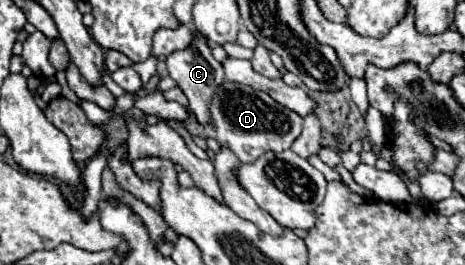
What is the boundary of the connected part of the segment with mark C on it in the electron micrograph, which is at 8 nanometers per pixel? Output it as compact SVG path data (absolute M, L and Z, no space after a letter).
M196 32L196 42L192 42L192 46L184 48L184 50L176 50L176 54L170 54L166 58L166 66L170 76L178 82L178 86L184 90L184 94L188 96L188 108L196 114L196 118L206 124L210 120L208 114L208 100L210 96L216 92L216 88L222 84L224 80L224 70L222 64L214 60L212 56L212 48L208 38L204 38L204 34Z

